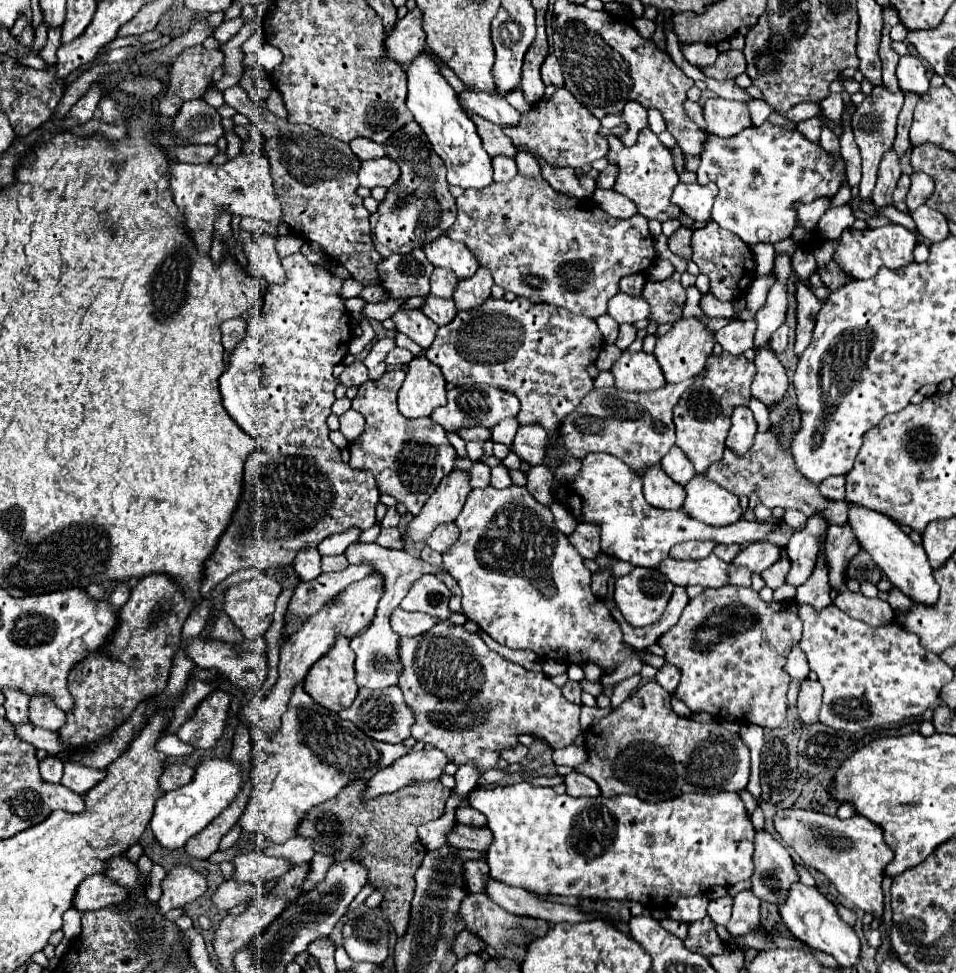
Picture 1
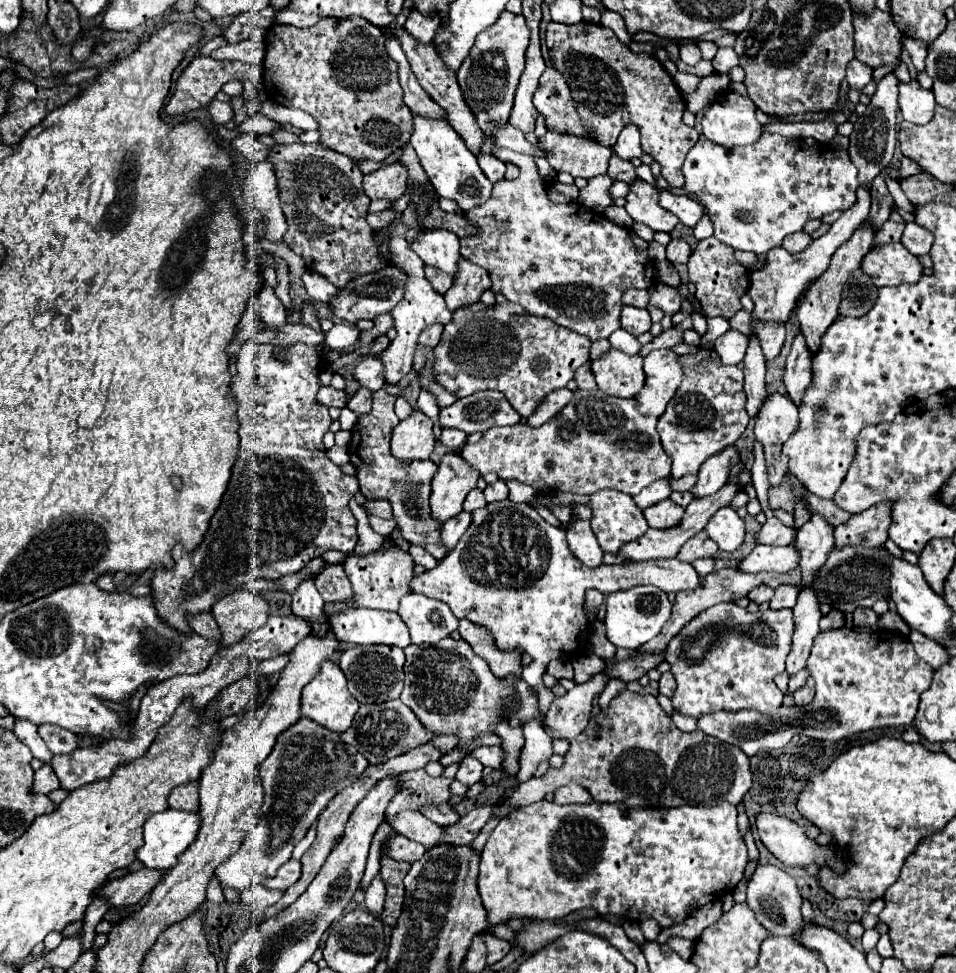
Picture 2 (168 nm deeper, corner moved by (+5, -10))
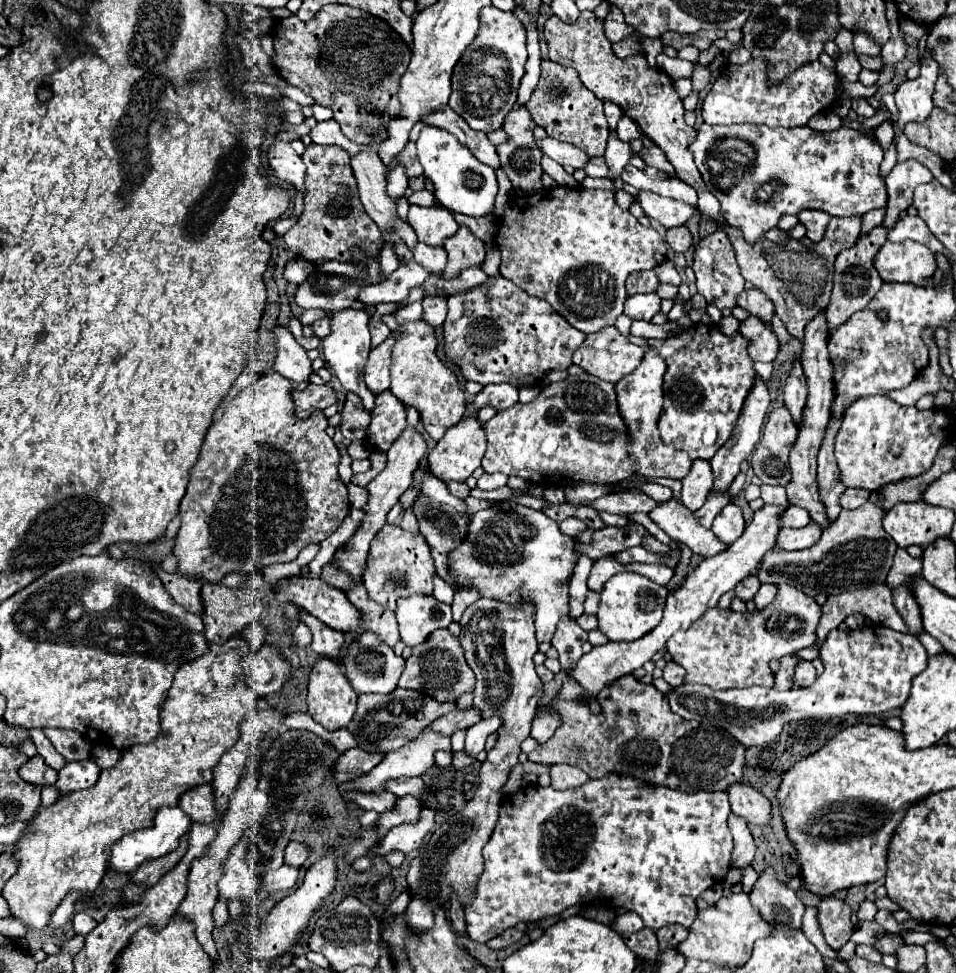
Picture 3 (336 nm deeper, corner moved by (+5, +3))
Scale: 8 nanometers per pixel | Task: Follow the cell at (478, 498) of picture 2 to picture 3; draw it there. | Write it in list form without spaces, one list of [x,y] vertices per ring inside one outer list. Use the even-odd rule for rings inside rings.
[[[450,481],[446,485],[448,485],[448,491],[458,499],[466,499],[470,495],[470,491],[472,491],[466,483],[460,483],[460,481]]]

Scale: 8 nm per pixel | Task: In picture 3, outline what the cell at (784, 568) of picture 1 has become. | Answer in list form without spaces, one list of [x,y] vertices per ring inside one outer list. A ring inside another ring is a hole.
[[[748,575],[746,579],[742,579],[738,585],[736,585],[736,595],[740,597],[740,599],[744,599],[744,601],[750,601],[754,595],[756,595],[756,591],[760,589],[760,581],[758,581],[758,577],[756,575]]]

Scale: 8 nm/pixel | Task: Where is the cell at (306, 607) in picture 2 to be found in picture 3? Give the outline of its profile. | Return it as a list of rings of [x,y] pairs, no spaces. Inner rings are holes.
[[[300,611],[300,621],[310,627],[312,631],[312,649],[324,657],[338,657],[340,655],[340,647],[344,643],[344,633],[336,631],[332,627],[326,627],[326,623],[320,623],[320,619],[316,619],[314,615],[308,615],[308,611]]]

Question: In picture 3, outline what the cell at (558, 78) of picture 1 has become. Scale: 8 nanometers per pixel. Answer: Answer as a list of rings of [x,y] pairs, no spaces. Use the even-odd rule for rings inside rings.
[[[550,59],[542,61],[542,75],[538,81],[538,87],[534,89],[528,111],[532,113],[532,119],[536,125],[542,125],[546,133],[558,141],[572,143],[580,147],[590,157],[602,157],[606,151],[606,139],[608,139],[608,125],[606,115],[602,109],[600,99],[592,95],[582,83],[576,71],[572,67],[564,67],[560,63],[552,63]]]

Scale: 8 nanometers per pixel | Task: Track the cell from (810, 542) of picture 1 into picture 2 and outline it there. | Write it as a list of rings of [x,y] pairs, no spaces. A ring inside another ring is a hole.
[[[780,586],[776,588],[772,600],[768,602],[772,610],[782,610],[782,608],[794,608],[796,604],[796,588],[790,588],[790,586]]]

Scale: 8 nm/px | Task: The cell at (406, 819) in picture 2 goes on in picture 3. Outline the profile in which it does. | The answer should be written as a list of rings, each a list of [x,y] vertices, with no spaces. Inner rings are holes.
[[[382,791],[382,793],[350,793],[348,795],[352,801],[356,801],[362,809],[374,809],[378,813],[390,811],[392,807],[396,807],[398,795],[390,793],[390,791]]]

